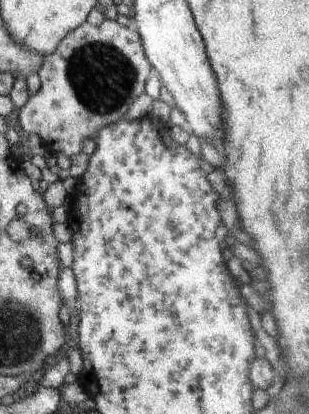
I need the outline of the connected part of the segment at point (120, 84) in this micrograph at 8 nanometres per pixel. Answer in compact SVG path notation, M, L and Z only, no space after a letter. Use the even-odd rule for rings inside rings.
M105 18L95 26L85 21L67 34L53 54L44 56L43 65L37 73L41 87L36 94L28 95L27 102L19 109L19 124L27 134L39 136L51 153L62 152L69 158L82 151L83 139L91 139L100 128L125 116L133 101L145 93L145 82L154 71L137 30Z

